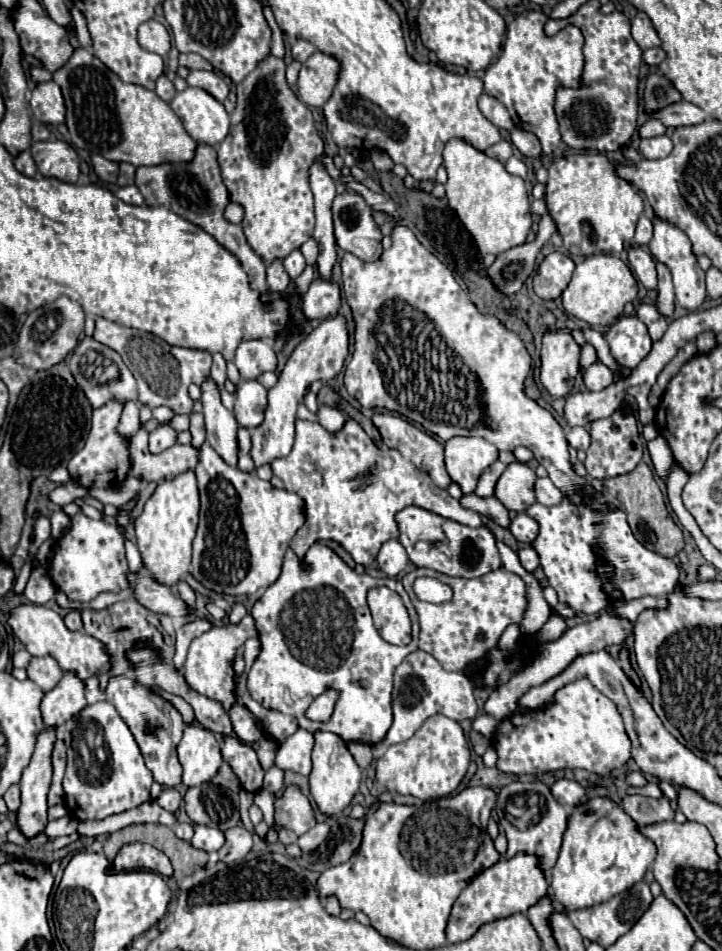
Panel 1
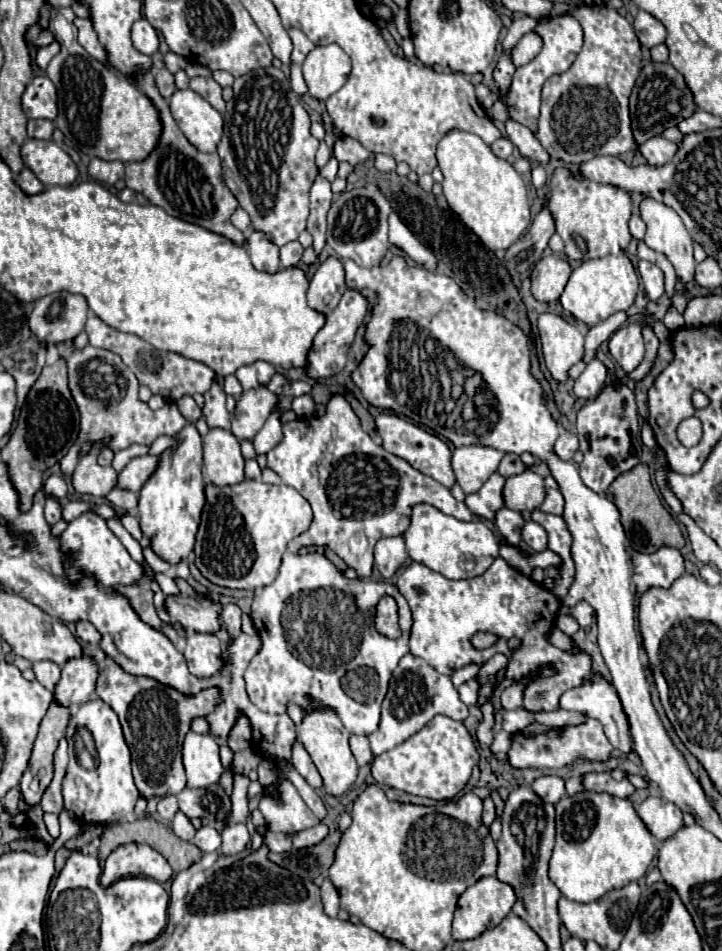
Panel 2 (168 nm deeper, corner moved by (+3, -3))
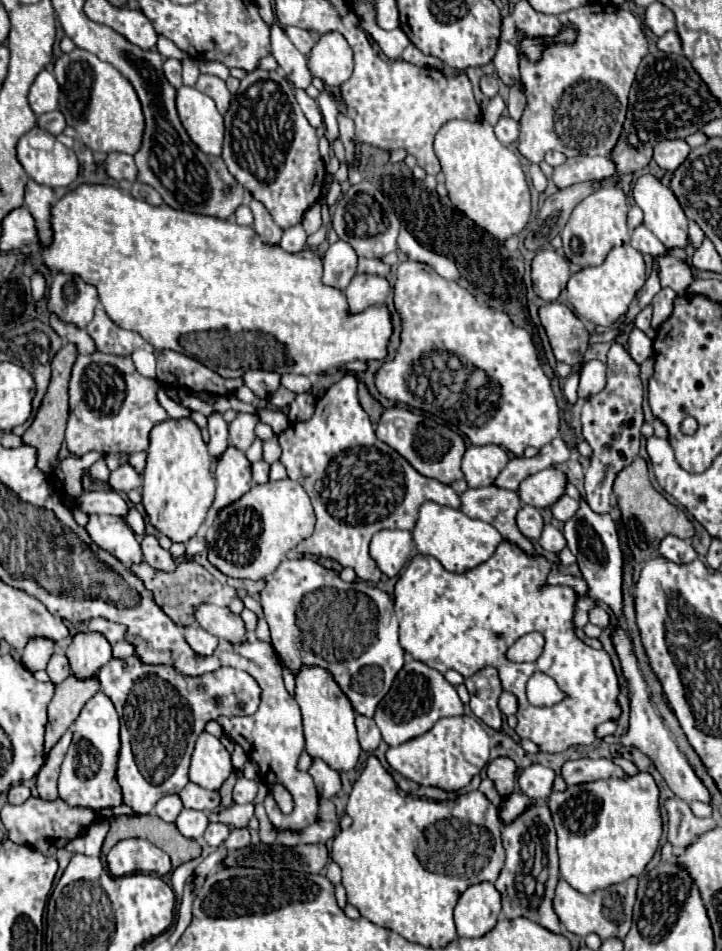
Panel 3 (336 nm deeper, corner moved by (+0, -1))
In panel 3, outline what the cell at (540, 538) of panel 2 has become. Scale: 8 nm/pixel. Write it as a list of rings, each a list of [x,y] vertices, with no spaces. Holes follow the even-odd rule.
[[[546,524],[546,526],[544,526],[544,532],[542,532],[540,540],[538,540],[538,544],[540,544],[544,550],[548,550],[548,552],[558,554],[562,548],[566,548],[566,538],[564,538],[564,534],[562,534],[560,530],[556,530],[552,524]]]

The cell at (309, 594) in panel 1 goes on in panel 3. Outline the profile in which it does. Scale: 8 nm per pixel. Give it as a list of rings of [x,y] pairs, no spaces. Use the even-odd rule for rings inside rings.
[[[310,558],[282,560],[274,574],[266,578],[266,588],[260,592],[266,622],[272,634],[272,648],[280,660],[296,674],[302,664],[316,664],[330,670],[342,692],[350,698],[356,714],[374,716],[378,702],[388,694],[392,680],[404,666],[404,650],[398,644],[398,620],[394,602],[386,592],[362,580],[344,582],[334,570],[326,570]]]

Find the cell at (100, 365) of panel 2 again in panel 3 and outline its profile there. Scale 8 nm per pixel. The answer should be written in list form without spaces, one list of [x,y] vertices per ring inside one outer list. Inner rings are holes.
[[[94,352],[90,356],[80,354],[74,364],[70,380],[70,418],[66,428],[68,450],[74,456],[82,456],[90,450],[96,450],[100,454],[112,454],[112,452],[134,454],[148,450],[148,432],[152,430],[154,424],[168,418],[166,410],[158,404],[156,392],[158,392],[158,380],[144,378],[142,374],[138,374],[130,358],[102,354],[102,352]]]

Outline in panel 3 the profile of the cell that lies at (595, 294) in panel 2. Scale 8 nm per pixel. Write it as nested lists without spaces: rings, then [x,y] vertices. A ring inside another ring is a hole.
[[[630,244],[614,248],[600,266],[582,268],[580,272],[572,274],[568,282],[568,300],[574,310],[584,316],[586,320],[598,326],[612,326],[620,316],[626,314],[632,298],[646,282],[646,266],[642,254],[634,250]]]

